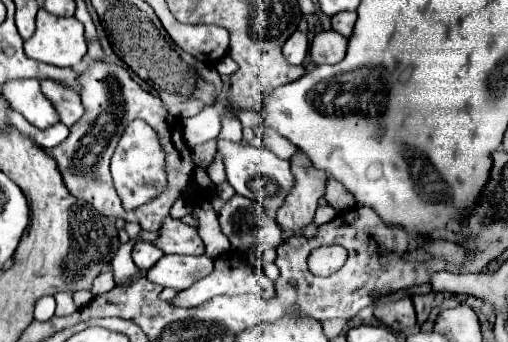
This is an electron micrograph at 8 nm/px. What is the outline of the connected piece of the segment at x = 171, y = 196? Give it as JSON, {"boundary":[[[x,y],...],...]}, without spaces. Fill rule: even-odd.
{"boundary":[[[107,60],[95,62],[85,72],[81,72],[79,84],[81,84],[79,94],[81,94],[81,100],[85,106],[85,116],[75,126],[71,126],[71,134],[59,146],[49,148],[45,152],[51,158],[55,158],[61,178],[67,186],[67,190],[75,198],[85,200],[103,216],[123,218],[127,222],[139,222],[143,230],[151,230],[151,232],[159,230],[163,218],[169,214],[169,208],[181,196],[185,186],[191,182],[193,168],[195,168],[191,152],[183,140],[179,120],[169,116],[169,112],[165,110],[159,96],[153,96],[147,90],[143,90],[139,84],[135,84],[131,80],[131,76],[125,68],[119,68]],[[135,118],[147,122],[159,136],[159,142],[165,150],[165,162],[167,162],[167,190],[163,190],[163,194],[159,194],[157,198],[153,198],[145,205],[127,212],[127,210],[123,210],[121,200],[115,192],[113,178],[109,172],[109,158],[111,158],[125,126]]]}

